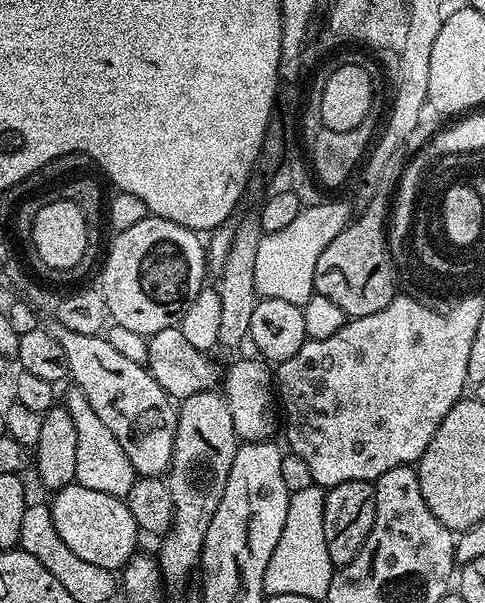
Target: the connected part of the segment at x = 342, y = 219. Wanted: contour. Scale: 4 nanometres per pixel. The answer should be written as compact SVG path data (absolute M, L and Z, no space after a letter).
M324 199L316 207L302 208L300 215L284 227L284 231L272 231L263 236L260 251L256 251L256 291L259 298L275 297L284 303L304 306L315 294L314 276L316 259L320 251L344 231L352 219L350 209L342 201Z

